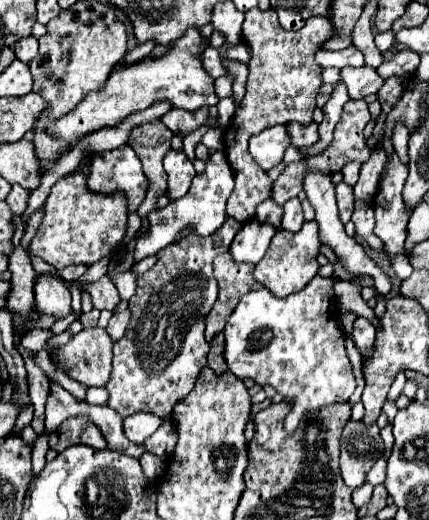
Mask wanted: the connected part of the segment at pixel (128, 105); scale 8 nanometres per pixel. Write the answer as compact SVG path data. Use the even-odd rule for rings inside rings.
M191 27L183 37L171 41L171 49L165 55L147 57L135 65L113 71L103 91L93 91L91 95L87 95L83 103L79 103L73 111L57 119L49 127L49 131L65 139L67 143L73 143L91 131L111 127L119 123L121 119L125 119L127 115L147 109L155 101L165 99L173 103L175 107L183 107L187 111L195 111L203 105L207 107L217 105L219 99L215 97L215 91L213 91L213 79L205 73L201 65L201 55L209 47L209 39L203 39L203 37L205 35L201 33L199 27Z

